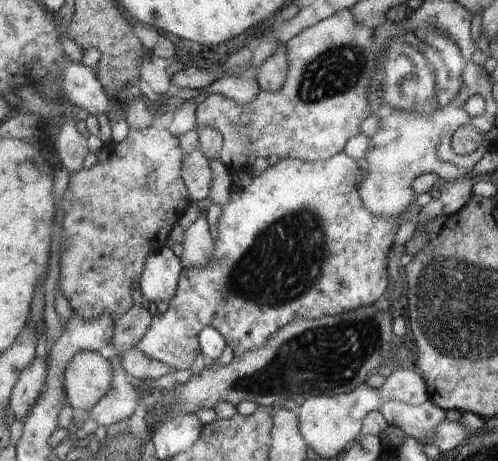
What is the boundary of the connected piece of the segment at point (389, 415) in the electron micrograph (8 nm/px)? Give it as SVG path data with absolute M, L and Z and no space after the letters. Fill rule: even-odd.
M390 398L382 400L377 411L387 425L398 427L406 436L418 441L430 438L436 425L445 419L445 412L429 400L412 406Z

